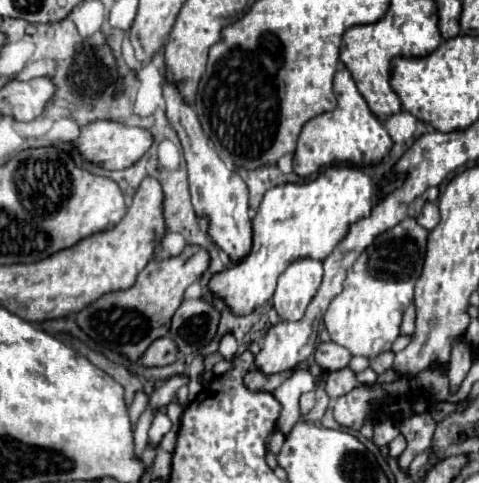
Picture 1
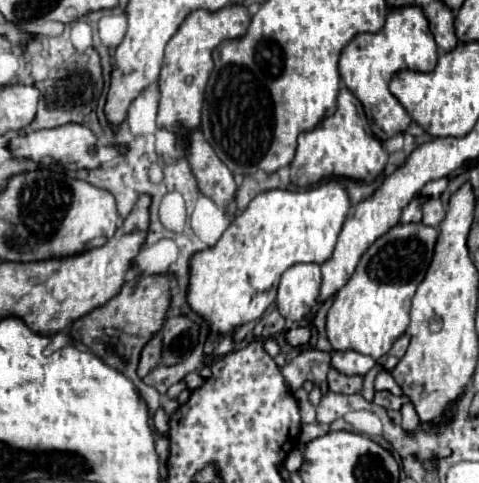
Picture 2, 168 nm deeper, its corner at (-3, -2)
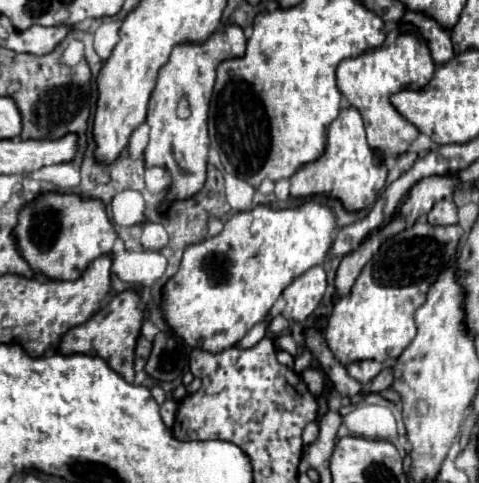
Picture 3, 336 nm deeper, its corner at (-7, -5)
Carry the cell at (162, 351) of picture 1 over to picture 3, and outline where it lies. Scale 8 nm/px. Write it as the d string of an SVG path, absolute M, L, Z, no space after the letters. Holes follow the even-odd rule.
M139 336L137 340L137 346L135 346L135 370L143 370L147 358L149 358L149 352L151 352L151 342L143 336Z

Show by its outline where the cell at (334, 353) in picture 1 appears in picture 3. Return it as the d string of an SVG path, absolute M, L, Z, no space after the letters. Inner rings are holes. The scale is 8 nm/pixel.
M363 360L363 362L353 362L347 366L347 372L359 380L361 384L367 384L369 380L373 380L379 372L383 370L383 364L381 362L375 362L375 360Z

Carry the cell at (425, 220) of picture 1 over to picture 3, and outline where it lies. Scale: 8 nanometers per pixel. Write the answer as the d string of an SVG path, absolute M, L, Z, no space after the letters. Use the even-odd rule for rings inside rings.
M451 198L435 202L435 206L429 212L429 222L435 226L445 226L445 224L457 224L457 206Z

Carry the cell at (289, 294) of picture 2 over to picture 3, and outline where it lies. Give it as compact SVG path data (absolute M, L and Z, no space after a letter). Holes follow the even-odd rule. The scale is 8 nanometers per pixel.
M323 266L309 268L305 274L295 278L285 288L283 298L287 304L283 308L283 316L299 322L307 320L313 314L313 310L319 306L325 288L327 288L327 280Z

